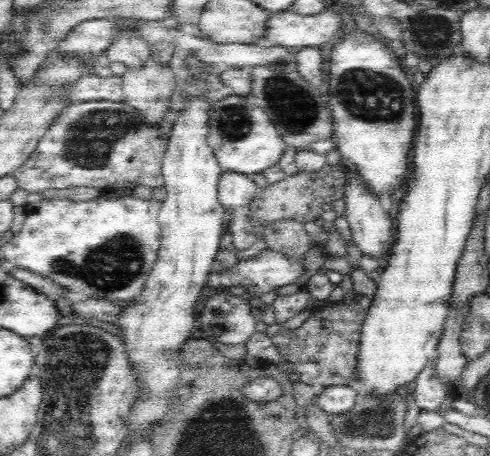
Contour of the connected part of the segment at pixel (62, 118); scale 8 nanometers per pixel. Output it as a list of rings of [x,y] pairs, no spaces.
[[[88,101],[70,104],[52,120],[44,136],[38,141],[28,160],[11,174],[17,182],[17,188],[26,192],[44,192],[44,190],[64,190],[92,186],[100,190],[116,188],[136,188],[136,186],[163,186],[161,171],[168,139],[163,139],[158,124],[151,126],[142,121],[140,114],[123,101]]]

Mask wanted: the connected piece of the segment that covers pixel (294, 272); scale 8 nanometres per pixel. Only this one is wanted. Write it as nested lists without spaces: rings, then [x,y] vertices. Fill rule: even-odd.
[[[270,249],[256,253],[246,260],[239,260],[233,267],[220,267],[215,265],[214,268],[207,274],[205,284],[223,290],[232,288],[232,286],[244,286],[246,292],[250,292],[252,296],[262,296],[267,292],[274,292],[276,288],[282,288],[286,284],[292,284],[302,278],[304,274],[304,265],[298,264],[294,260],[290,260],[284,253],[274,252]]]

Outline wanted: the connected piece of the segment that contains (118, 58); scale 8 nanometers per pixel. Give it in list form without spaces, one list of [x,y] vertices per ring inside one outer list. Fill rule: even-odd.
[[[121,16],[110,18],[110,21],[114,21],[114,25],[118,27],[118,32],[112,44],[108,46],[106,55],[110,62],[120,62],[126,66],[128,72],[132,72],[148,62],[151,46],[129,26],[129,20],[130,18]]]

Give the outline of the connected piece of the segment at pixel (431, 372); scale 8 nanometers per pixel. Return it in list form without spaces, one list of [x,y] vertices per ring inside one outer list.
[[[434,364],[424,368],[418,376],[411,390],[415,398],[415,403],[420,410],[435,411],[443,403],[447,388],[441,385],[440,378],[436,373]]]

